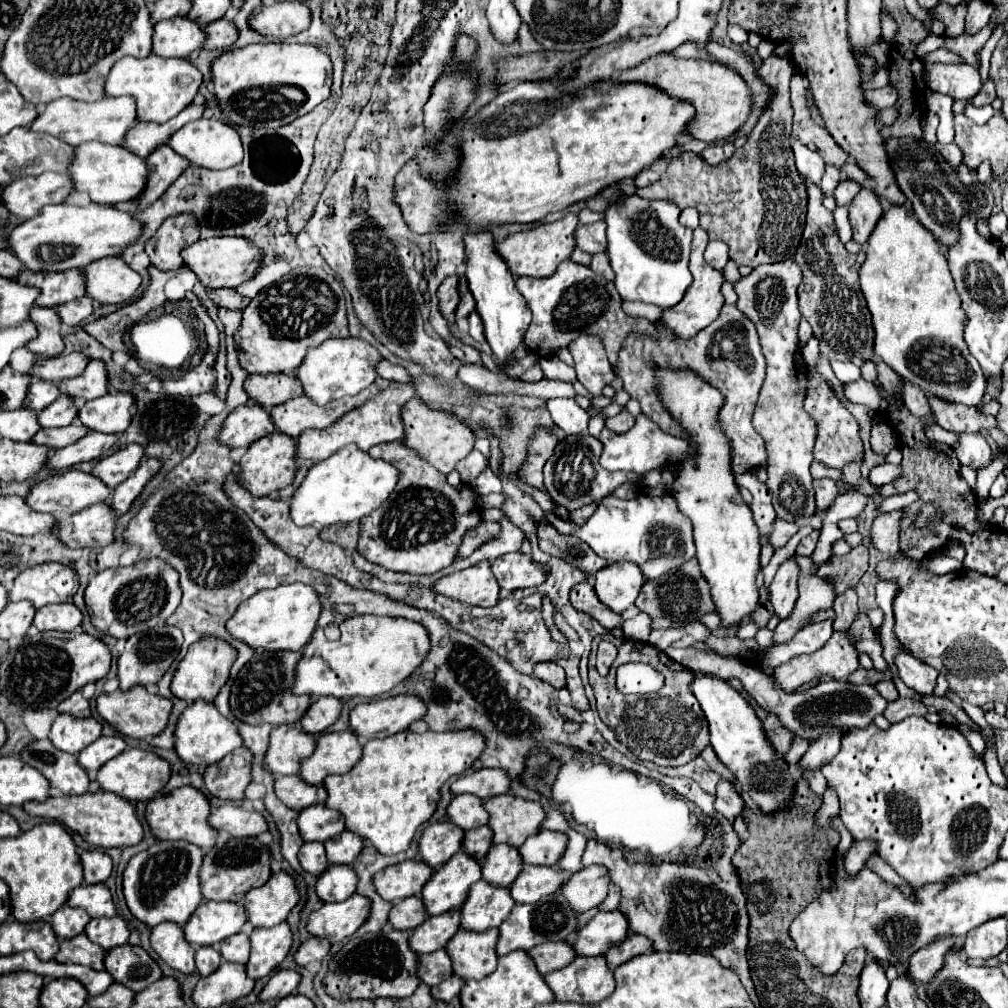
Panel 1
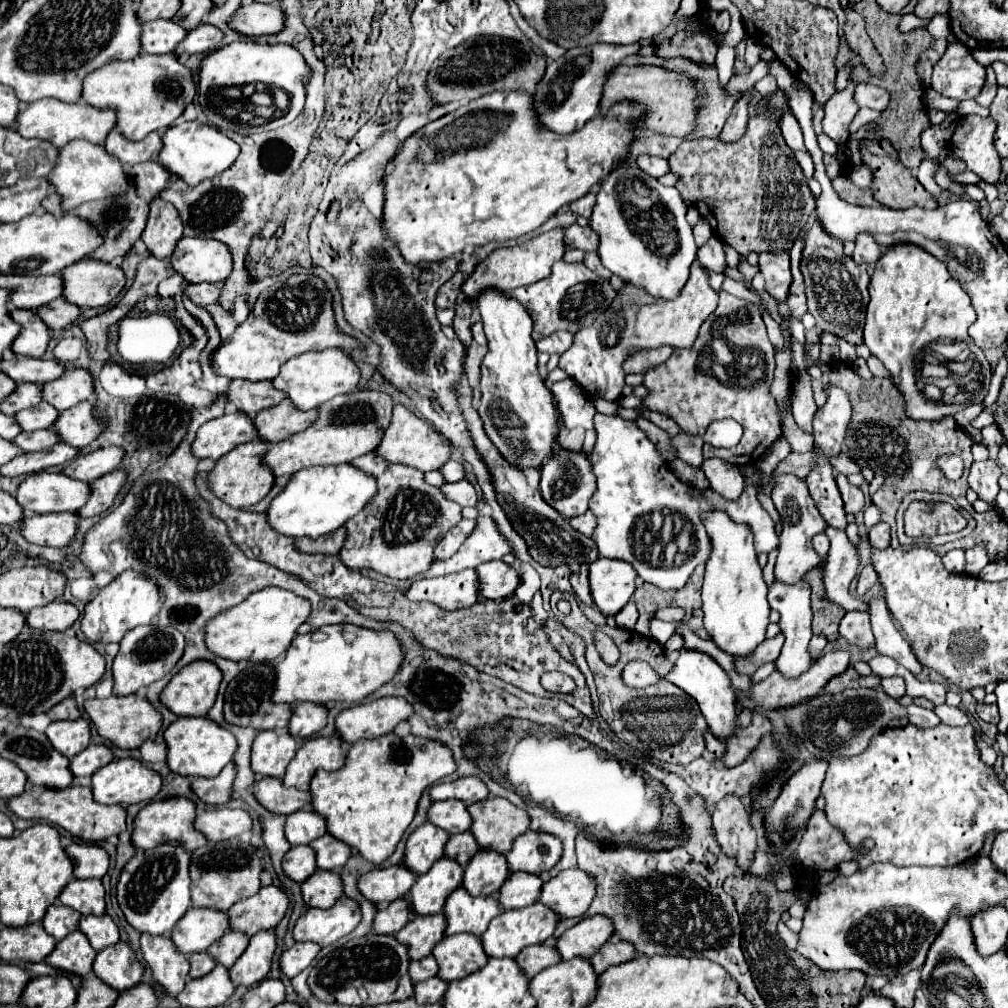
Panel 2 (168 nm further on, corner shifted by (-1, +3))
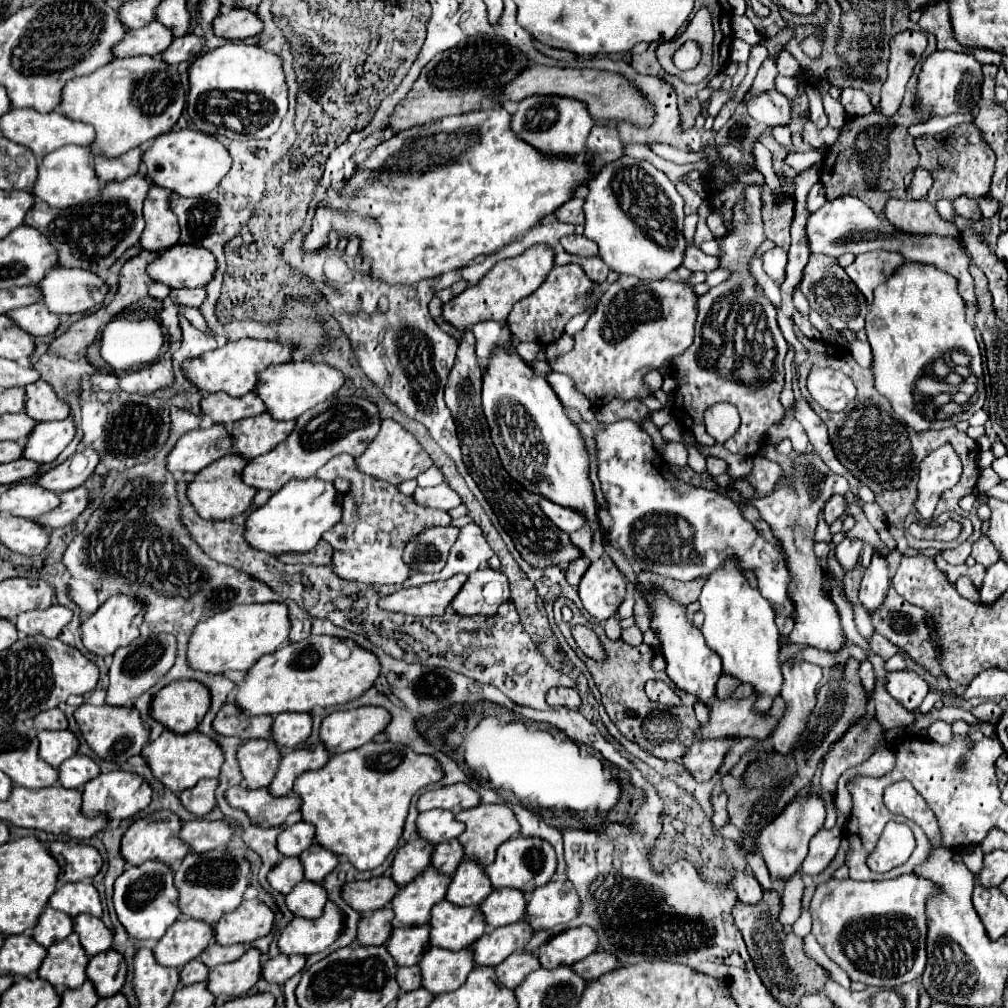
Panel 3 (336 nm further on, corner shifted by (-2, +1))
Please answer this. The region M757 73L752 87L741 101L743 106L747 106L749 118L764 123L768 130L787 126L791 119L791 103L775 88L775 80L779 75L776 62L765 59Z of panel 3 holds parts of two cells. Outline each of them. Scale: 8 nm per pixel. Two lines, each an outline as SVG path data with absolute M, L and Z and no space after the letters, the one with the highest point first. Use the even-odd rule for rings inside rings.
M769 58L765 59L757 73L758 74L753 81L754 83L752 83L752 87L750 87L750 90L748 90L741 101L743 106L747 106L748 101L751 101L753 98L775 88L775 80L777 75L779 75L776 62Z
M776 88L753 98L747 103L749 118L764 123L768 130L774 127L785 127L790 123L790 100Z

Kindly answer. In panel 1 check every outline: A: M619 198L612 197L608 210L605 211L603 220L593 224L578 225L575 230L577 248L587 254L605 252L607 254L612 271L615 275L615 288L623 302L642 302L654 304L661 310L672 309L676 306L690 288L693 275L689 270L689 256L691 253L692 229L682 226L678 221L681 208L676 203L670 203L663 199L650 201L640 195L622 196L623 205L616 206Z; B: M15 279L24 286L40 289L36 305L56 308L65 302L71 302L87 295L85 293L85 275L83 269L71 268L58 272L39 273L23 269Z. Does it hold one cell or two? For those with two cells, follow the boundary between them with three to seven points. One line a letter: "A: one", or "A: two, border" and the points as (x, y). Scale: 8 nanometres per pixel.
A: two, border (604, 219), (607, 240), (605, 251)
B: one

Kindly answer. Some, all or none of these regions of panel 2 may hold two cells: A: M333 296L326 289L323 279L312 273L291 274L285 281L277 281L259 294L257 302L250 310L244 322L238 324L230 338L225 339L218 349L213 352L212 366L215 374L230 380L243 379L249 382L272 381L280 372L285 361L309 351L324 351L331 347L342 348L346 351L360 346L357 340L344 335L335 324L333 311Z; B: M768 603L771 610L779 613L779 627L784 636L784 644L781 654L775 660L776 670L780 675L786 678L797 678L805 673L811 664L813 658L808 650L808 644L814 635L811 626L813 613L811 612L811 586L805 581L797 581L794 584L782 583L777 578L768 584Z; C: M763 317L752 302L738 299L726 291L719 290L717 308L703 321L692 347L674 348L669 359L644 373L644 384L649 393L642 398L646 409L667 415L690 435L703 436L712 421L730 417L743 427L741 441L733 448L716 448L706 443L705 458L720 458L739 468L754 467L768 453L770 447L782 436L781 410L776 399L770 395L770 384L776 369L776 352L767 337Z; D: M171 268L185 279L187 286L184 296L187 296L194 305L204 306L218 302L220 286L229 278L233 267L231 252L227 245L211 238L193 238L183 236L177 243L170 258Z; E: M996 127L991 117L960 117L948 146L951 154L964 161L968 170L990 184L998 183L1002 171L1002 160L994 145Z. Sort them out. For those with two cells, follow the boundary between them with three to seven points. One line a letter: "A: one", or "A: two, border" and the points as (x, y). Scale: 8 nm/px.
A: one
B: one
C: one
D: two, border (187, 284), (205, 281), (220, 285)
E: one

